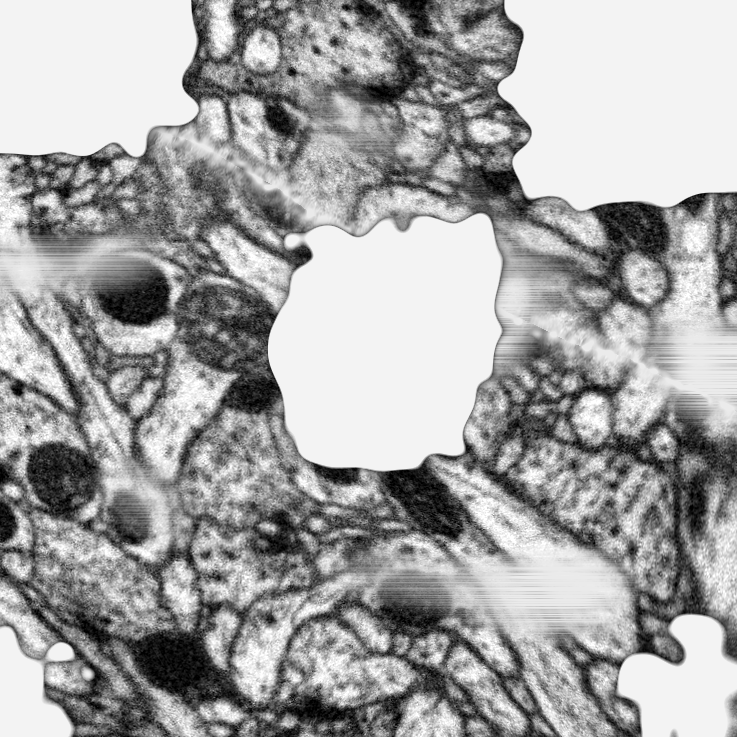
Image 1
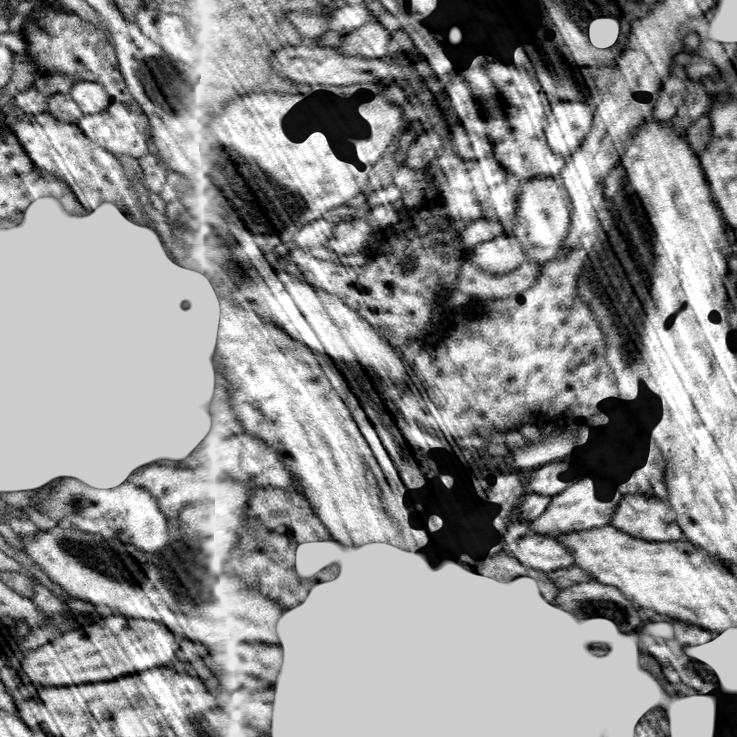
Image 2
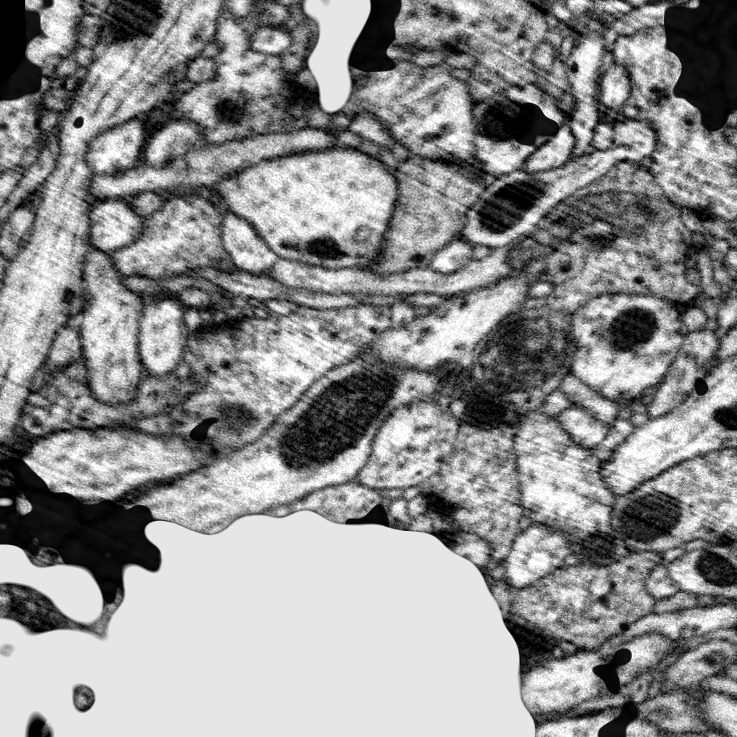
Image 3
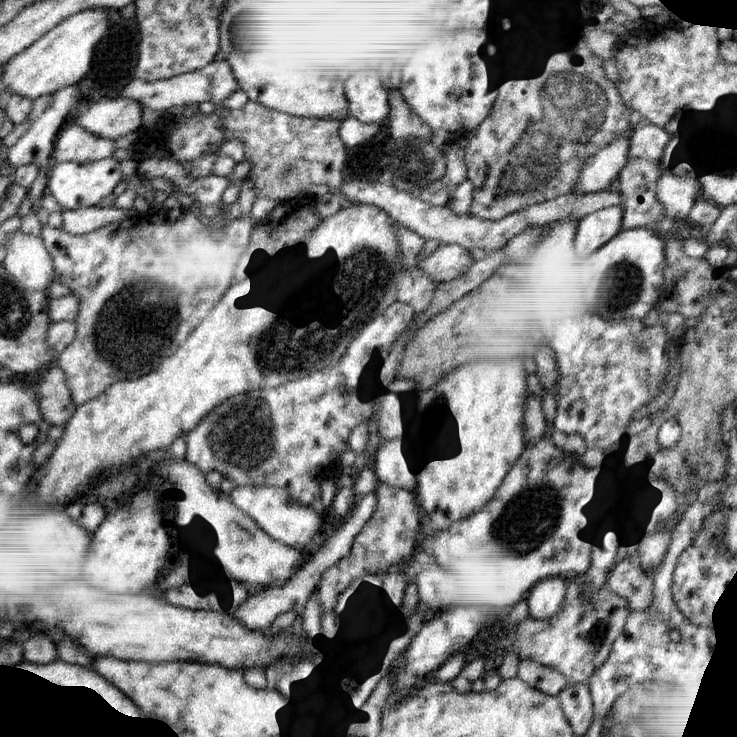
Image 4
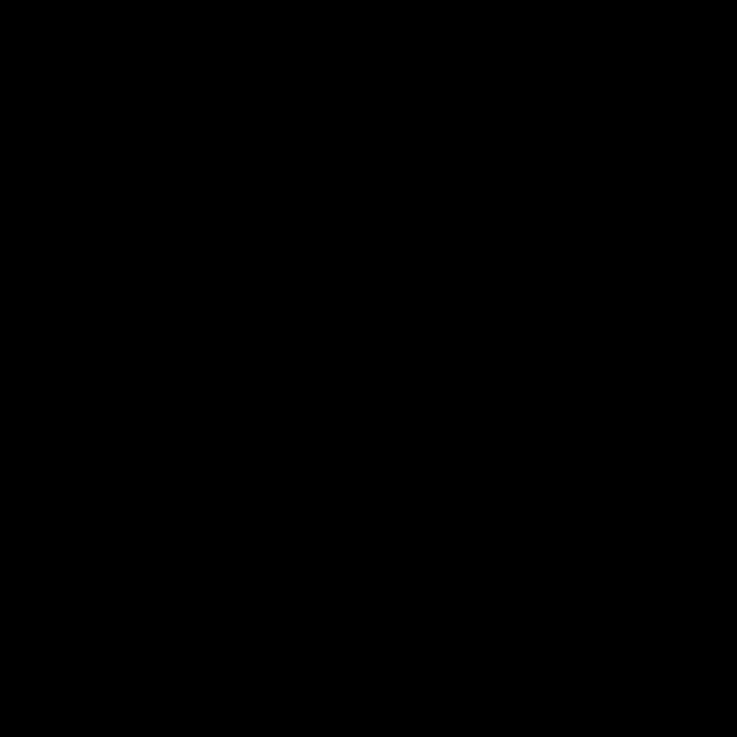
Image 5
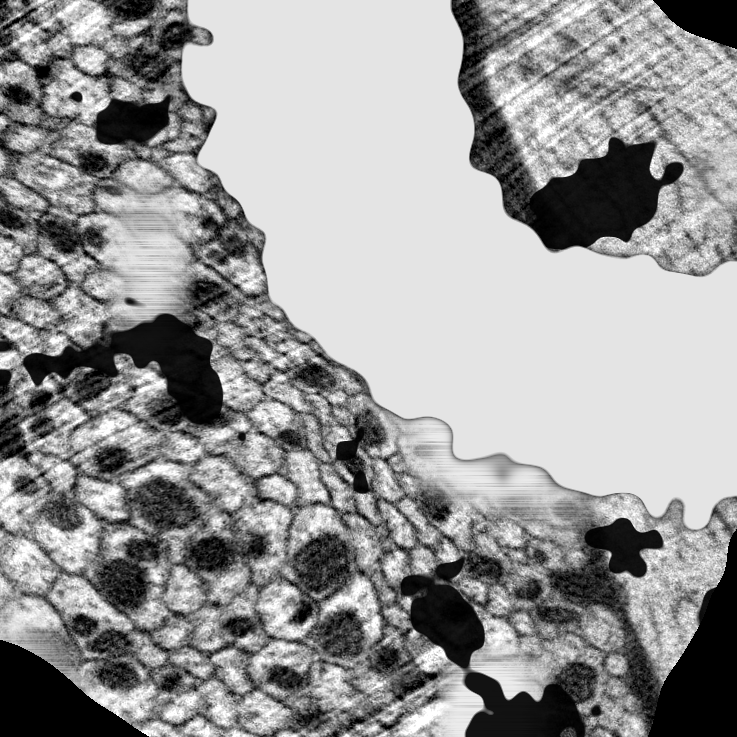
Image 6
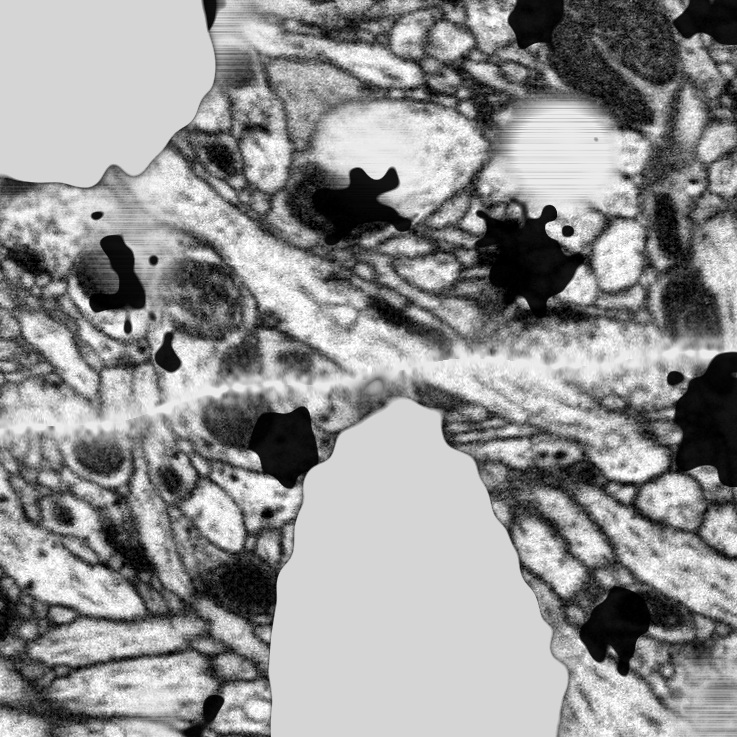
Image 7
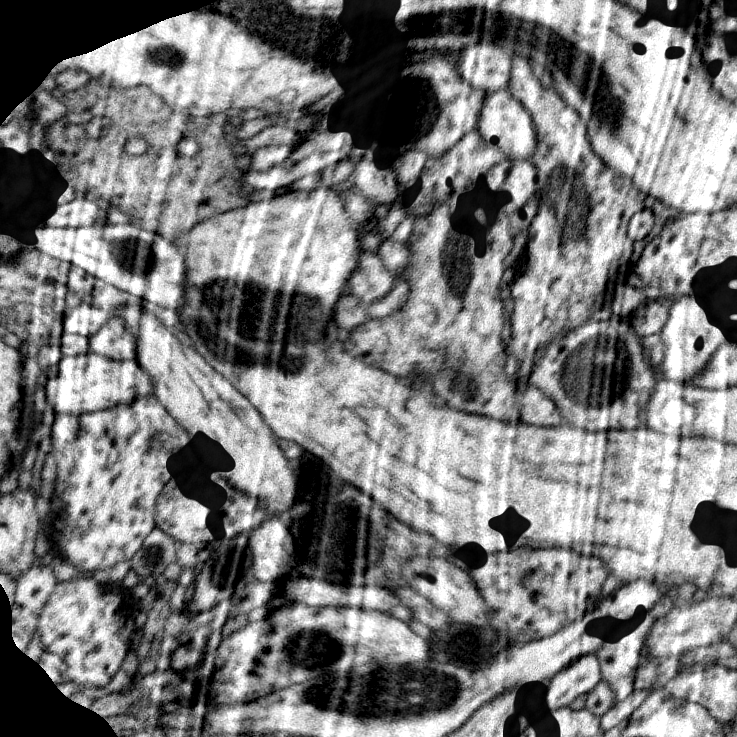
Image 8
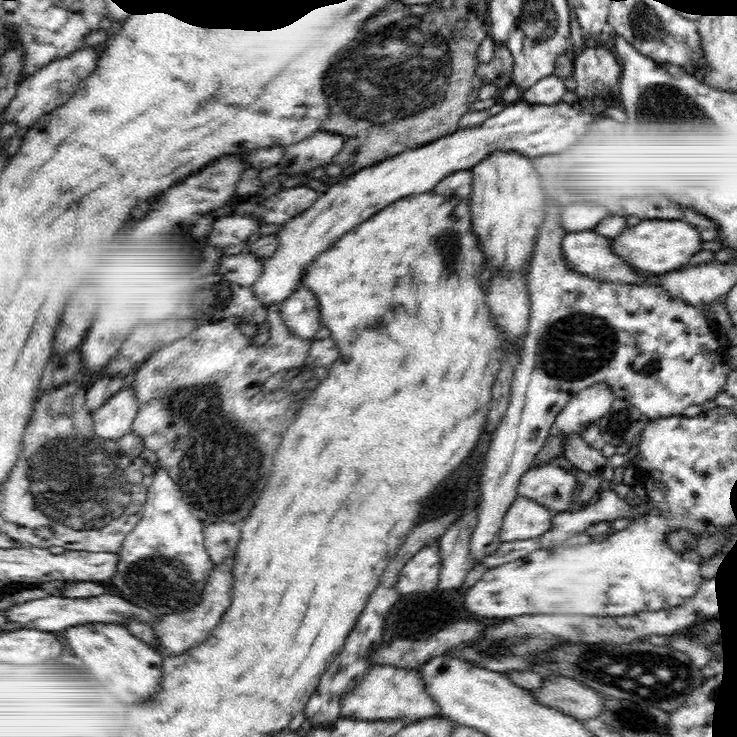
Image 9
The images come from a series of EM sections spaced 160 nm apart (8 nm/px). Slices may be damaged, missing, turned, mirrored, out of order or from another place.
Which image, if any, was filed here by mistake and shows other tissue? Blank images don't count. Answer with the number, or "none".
6

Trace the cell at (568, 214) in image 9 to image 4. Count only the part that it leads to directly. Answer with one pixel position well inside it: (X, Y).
(593, 230)

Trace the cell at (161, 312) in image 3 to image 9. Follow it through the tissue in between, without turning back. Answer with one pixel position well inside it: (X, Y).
(116, 418)

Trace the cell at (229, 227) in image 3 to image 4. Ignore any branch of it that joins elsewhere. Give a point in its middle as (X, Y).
(394, 466)

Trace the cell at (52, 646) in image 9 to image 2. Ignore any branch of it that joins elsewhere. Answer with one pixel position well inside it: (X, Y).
(544, 554)

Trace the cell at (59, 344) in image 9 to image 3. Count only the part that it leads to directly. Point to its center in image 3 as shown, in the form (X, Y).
(113, 153)

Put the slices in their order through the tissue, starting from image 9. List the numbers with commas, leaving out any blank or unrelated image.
9, 8, 2, 7, 1, 3, 4

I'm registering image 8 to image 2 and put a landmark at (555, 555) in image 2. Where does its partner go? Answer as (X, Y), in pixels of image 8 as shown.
(716, 369)

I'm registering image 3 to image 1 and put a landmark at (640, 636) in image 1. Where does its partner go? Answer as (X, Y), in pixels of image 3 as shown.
(48, 457)

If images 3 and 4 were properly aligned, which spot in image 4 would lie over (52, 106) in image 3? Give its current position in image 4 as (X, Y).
(457, 697)

